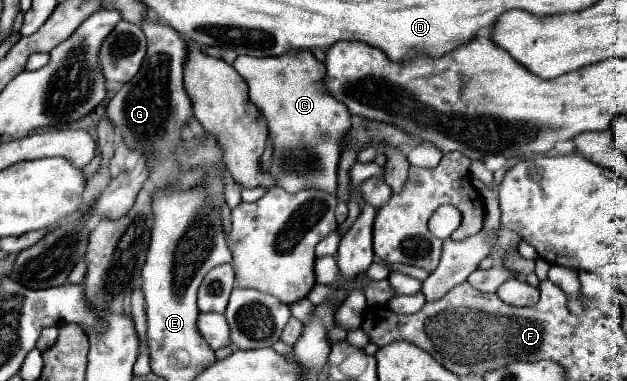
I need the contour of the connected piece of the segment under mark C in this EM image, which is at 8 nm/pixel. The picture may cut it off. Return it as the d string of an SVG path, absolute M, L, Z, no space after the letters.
M300 48L268 58L238 56L232 66L248 84L250 102L256 104L268 120L270 142L274 146L270 172L278 180L278 186L290 192L318 186L322 190L334 190L336 194L340 142L350 128L350 112L322 88L324 64L318 62L310 50Z

